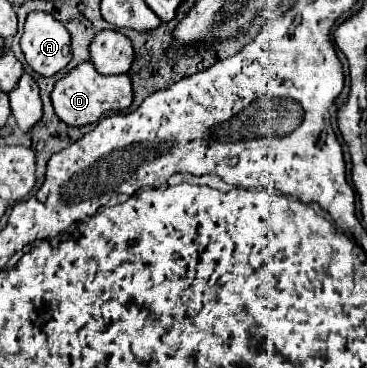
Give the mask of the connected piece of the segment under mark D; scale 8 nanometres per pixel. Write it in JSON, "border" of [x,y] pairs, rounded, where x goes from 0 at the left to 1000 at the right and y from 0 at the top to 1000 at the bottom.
{"border":[[[223,168],[207,185],[196,185],[169,217],[147,228],[147,245],[136,255],[147,299],[158,321],[191,342],[229,342],[267,332],[294,304],[343,299],[360,283],[360,217],[349,201],[311,201],[283,207],[262,196],[251,168]]]}

